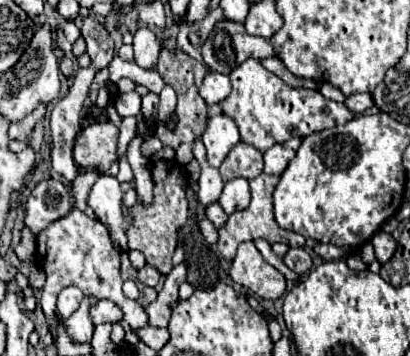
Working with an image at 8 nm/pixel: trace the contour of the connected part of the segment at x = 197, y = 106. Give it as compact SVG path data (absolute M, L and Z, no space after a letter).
M163 47L159 53L159 65L155 67L157 73L161 75L161 79L171 85L177 93L177 109L175 109L175 125L159 125L155 129L155 135L161 139L163 145L177 149L179 143L187 141L193 143L197 137L201 137L201 133L205 131L207 125L207 103L203 101L203 97L199 95L199 85L203 81L203 77L207 75L207 67L201 65L199 61L195 61L193 57L189 57L187 53L179 51L177 47Z

